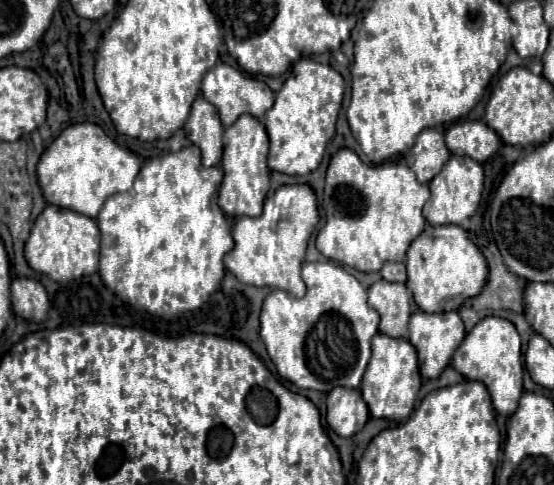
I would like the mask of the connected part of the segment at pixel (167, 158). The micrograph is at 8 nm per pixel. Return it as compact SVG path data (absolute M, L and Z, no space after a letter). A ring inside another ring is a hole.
M195 145L177 153L147 159L133 183L133 189L111 195L97 215L97 225L101 231L99 275L105 287L129 305L165 321L179 313L195 311L207 303L209 295L217 291L223 281L223 257L233 249L229 223L215 197L221 181L223 171L219 167L203 167L201 151Z

